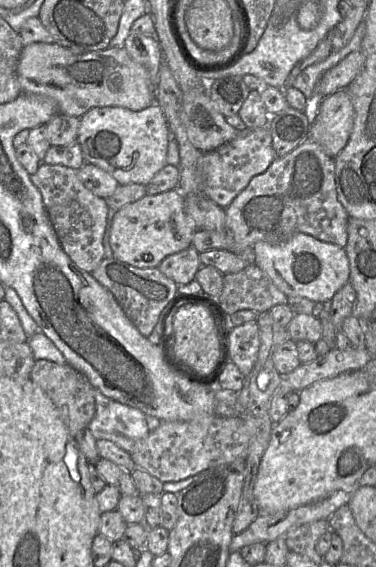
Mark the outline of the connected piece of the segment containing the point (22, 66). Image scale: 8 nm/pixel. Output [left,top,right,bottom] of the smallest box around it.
[17,42,156,118]

